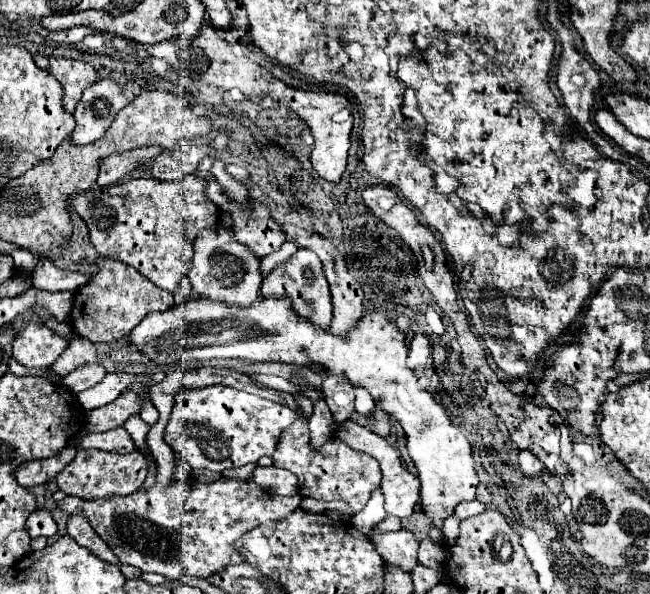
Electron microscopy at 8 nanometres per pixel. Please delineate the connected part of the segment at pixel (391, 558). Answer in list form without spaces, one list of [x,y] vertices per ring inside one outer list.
[[[403,530],[403,532],[385,534],[385,536],[371,536],[371,540],[387,564],[397,566],[405,572],[413,572],[413,568],[417,566],[419,544],[411,532]]]

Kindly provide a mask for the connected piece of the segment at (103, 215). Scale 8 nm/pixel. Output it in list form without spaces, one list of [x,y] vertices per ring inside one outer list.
[[[189,174],[179,182],[139,178],[129,180],[125,184],[111,184],[105,188],[93,186],[89,190],[75,192],[73,196],[69,196],[67,206],[85,220],[91,234],[91,242],[101,256],[135,266],[145,278],[169,292],[175,292],[181,276],[189,272],[189,264],[193,260],[193,240],[197,238],[197,232],[201,228],[215,228],[219,220],[215,204],[205,198],[205,180],[197,174]]]

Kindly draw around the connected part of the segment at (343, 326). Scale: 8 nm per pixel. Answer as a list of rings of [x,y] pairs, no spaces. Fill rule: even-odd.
[[[283,226],[285,228],[285,238],[287,240],[293,240],[299,244],[299,248],[309,248],[313,250],[321,262],[323,262],[323,270],[325,270],[325,278],[329,282],[329,288],[331,288],[331,298],[333,298],[333,322],[331,322],[331,332],[335,336],[345,336],[345,332],[349,332],[349,328],[353,328],[353,324],[361,318],[363,314],[363,290],[361,290],[361,284],[349,274],[347,270],[347,262],[345,258],[339,254],[339,250],[329,242],[325,240],[323,236],[319,236],[317,232],[307,232],[299,226]]]

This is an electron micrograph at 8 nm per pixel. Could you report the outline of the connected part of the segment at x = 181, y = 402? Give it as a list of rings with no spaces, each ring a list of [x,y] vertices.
[[[222,384],[207,386],[203,390],[179,390],[173,404],[171,420],[165,428],[165,442],[173,452],[183,454],[191,468],[207,468],[223,472],[261,456],[273,456],[277,438],[297,418],[295,410],[285,404],[275,404]]]

